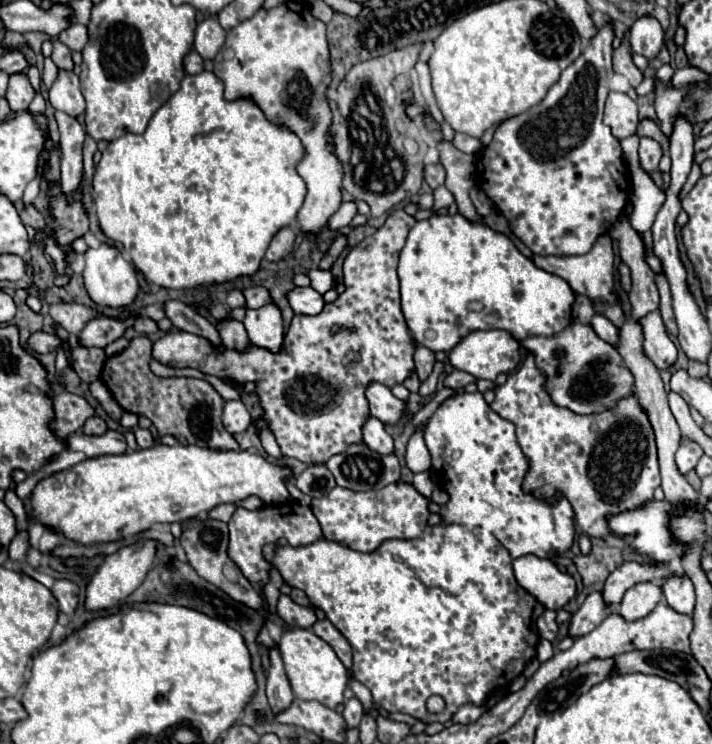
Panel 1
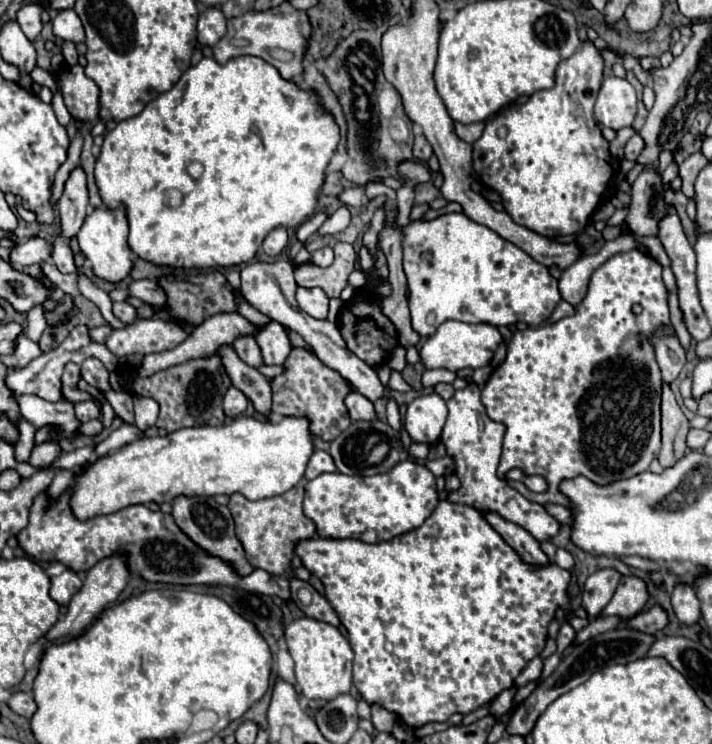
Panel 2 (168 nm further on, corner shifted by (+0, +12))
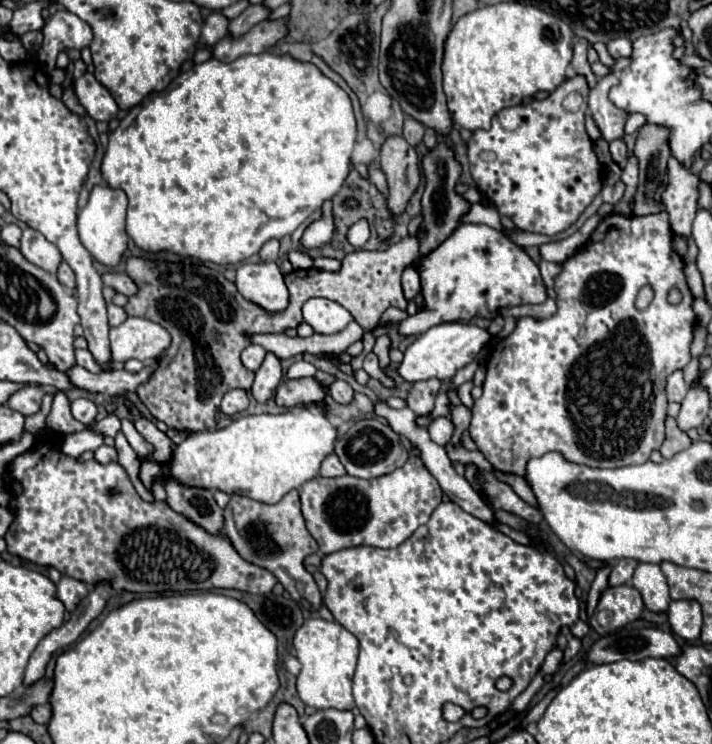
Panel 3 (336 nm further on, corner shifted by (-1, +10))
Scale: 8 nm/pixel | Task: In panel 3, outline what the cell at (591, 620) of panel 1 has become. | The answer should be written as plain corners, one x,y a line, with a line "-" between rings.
623,558
623,560
617,560
611,574
609,574
609,584
611,586
621,586
621,584
629,584
631,576
633,576
633,570
639,562
637,560
631,560
631,558

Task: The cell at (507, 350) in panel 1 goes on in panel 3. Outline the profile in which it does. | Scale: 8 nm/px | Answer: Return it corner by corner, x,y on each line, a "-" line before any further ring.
461,322
437,324
429,328
427,332
423,332
421,336
417,336
415,342
407,346
407,350
403,352
403,360
397,368
397,374
407,382
419,382
419,380
429,380
429,378
451,380
459,368
473,362
477,352
489,340
491,340
489,332
473,324
461,324

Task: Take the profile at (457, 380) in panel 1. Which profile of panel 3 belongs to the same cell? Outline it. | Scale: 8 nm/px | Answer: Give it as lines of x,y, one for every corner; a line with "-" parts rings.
425,380
425,382
415,382
411,386
411,392
407,396
407,406
417,414
417,416
429,416
433,406
435,406
435,396
441,390
439,380

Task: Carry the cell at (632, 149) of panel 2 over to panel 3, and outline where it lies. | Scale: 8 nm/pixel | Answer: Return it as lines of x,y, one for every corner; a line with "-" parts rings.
613,140
609,144
609,152
611,152
611,158
617,162
617,164
625,164
625,158
627,158
627,148
625,148
625,142
623,140

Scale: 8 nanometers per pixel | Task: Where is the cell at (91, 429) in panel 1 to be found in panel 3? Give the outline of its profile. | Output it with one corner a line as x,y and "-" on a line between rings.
77,398
71,402
71,414
75,420
79,420
83,424
91,424
97,416
97,406
87,398

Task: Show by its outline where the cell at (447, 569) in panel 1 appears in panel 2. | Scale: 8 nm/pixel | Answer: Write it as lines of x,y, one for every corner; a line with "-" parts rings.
440,500
438,508
432,512
432,516
416,530
400,534
392,540
378,542
378,544
366,544
354,538
336,540
336,538
308,538
296,542
296,556
302,560
302,566
308,568
312,574
316,574
324,584
324,594
332,608
336,610
344,630
348,632
348,642
354,650
354,686
362,694
362,698
368,704
382,704
384,708
396,712
408,726
418,728
428,722
446,722
454,712
468,714
476,710
478,706
494,700
504,688
510,688
514,684
514,678
522,672
522,668
542,652
546,644
548,634
548,622
554,618
556,608
568,608
568,582
570,572
562,570
554,562
544,568
532,568
516,556
516,552
502,540
502,536
488,524
488,520
482,516
480,510
464,504
452,504
448,500

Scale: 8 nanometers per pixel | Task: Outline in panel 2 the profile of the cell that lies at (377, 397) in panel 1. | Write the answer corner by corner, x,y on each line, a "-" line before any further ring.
280,260
280,262
252,262
246,264
240,272
242,276
242,296
262,314
270,316
272,320
278,320
282,326
296,330
308,344
310,348
316,352
316,356
328,364
330,368
334,368
336,372
340,372
356,392
360,392
362,396
366,396
370,402
376,402
378,398
384,396
384,386
376,374
376,370
372,366
368,366
364,360
360,360
354,352
350,352
346,348
346,342
340,336
340,328
336,322
330,320
316,320
312,316
308,316
304,310
298,308
294,292
296,292
296,280
294,280
294,264
290,264
288,260

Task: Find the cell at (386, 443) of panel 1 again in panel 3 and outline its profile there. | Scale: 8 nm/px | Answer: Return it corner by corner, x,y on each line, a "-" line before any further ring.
335,380
327,390
333,396
333,400
339,404
349,404
353,398
353,388
345,380

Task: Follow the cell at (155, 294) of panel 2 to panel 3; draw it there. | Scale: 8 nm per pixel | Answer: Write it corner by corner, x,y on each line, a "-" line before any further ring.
107,272
101,276
105,286
111,286
115,292
125,294
125,296
133,296
137,292
135,282
125,274
125,272

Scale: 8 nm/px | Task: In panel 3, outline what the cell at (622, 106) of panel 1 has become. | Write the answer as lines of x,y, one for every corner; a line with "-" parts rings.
607,74
597,82
597,86
589,92
589,98
587,98
593,120
607,142
623,138
623,126
627,120
625,114
621,114
621,110
617,110
617,106
613,106
613,102
609,102
609,96
607,96
611,86
615,84
617,84
617,76

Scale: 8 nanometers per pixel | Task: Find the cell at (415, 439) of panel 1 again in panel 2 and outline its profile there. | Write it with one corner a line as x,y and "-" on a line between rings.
424,394
408,404
404,426
412,442
436,446
446,416
446,402
438,394

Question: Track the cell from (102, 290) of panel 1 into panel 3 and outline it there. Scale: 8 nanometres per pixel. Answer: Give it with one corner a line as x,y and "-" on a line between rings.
97,184
93,186
85,208
79,212
77,220
79,238
83,246
91,252
91,256
105,266
117,266
123,252
127,250
129,236
125,232
125,210
127,210
127,196
123,190
115,190
107,184

